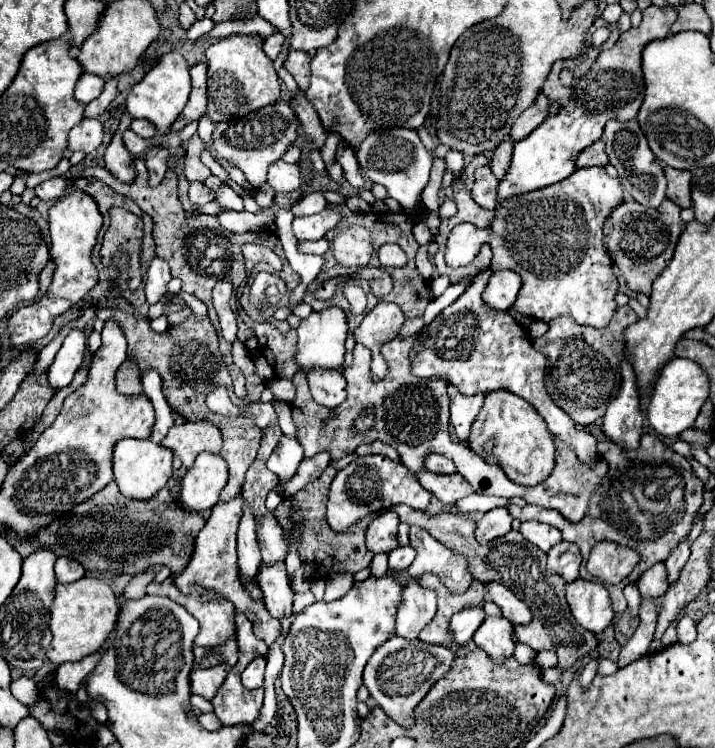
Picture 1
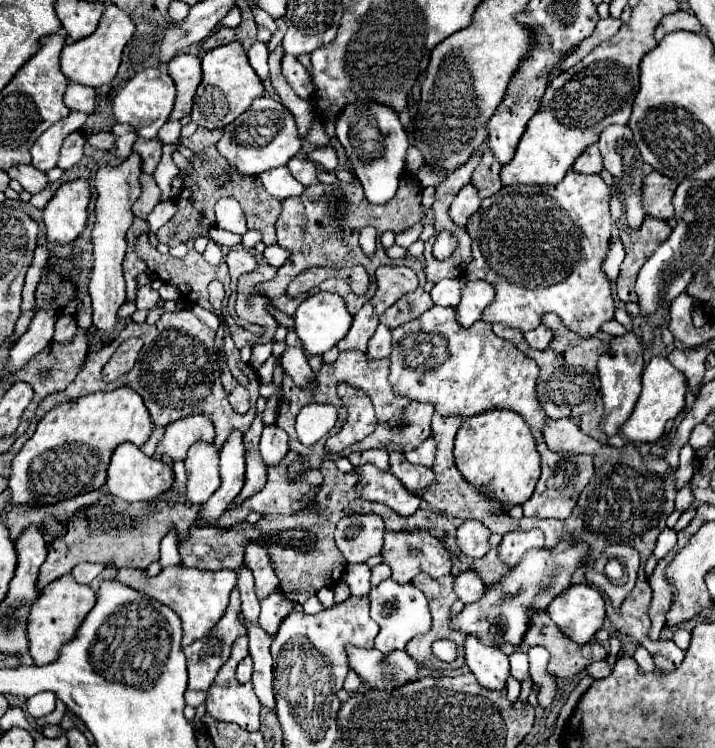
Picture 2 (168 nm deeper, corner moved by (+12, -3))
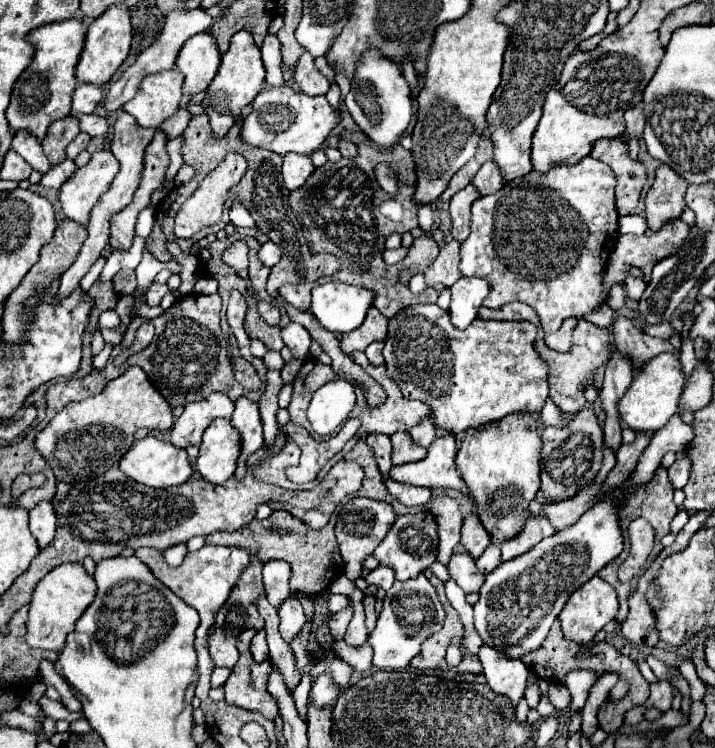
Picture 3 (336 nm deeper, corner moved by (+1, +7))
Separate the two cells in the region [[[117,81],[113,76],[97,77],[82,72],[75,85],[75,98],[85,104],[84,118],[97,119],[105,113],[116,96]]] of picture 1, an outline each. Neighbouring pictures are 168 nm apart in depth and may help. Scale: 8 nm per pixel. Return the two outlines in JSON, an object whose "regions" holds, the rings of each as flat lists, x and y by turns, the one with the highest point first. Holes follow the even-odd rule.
{"regions":[[[82,72,75,85,75,98,82,104,88,104,102,93,106,78,97,77,92,73]],[[107,76,105,86,100,96,92,102,85,104,84,118,97,119,100,114,105,113,112,100,116,96,117,81,113,76]]]}

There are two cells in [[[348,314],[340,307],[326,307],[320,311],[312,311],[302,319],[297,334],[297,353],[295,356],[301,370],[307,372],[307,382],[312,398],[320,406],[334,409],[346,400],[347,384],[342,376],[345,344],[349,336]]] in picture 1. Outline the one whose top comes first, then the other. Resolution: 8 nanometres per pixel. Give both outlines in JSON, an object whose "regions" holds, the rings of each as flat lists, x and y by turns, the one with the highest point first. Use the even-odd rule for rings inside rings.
{"regions":[[[326,307,320,311,312,311,302,319,297,334,297,353,295,356,301,370,308,372,312,368,341,369,344,363,345,344,349,336,348,314,340,307]],[[312,368,306,374,314,401,327,409,334,409,346,400,347,384,340,369]]]}

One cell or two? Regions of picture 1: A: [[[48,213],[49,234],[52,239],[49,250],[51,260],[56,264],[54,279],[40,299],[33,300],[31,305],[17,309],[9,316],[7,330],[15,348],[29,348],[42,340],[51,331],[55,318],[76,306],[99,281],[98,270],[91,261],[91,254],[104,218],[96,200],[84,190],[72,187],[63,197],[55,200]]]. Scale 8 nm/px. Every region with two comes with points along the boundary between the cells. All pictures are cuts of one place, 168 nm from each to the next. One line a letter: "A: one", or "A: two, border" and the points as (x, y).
A: one

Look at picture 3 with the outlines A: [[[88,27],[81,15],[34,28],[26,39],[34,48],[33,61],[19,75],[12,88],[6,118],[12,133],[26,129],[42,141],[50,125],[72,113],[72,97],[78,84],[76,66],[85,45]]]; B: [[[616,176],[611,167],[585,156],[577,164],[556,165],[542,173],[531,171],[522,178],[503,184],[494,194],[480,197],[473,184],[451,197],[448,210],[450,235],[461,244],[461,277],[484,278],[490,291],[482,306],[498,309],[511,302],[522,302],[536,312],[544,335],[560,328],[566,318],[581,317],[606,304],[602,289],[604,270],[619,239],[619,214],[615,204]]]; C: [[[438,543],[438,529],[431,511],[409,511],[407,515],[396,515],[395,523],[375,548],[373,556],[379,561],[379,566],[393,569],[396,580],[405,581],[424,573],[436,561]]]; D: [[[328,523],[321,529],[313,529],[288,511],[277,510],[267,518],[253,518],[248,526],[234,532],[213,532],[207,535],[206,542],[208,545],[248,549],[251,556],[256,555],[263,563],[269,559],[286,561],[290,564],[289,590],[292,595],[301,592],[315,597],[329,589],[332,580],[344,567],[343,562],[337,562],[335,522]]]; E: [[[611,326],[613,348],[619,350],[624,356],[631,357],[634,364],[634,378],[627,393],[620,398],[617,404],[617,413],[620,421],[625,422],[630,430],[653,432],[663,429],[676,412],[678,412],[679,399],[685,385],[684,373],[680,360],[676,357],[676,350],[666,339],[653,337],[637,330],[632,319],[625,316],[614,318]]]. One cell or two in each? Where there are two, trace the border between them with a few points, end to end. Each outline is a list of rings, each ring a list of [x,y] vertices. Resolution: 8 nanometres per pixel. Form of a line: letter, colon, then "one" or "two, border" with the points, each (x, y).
A: one
B: two, border (480, 197), (470, 208), (468, 236), (459, 242)
C: one
D: one
E: two, border (674, 353), (667, 351), (659, 353), (648, 359), (634, 373)

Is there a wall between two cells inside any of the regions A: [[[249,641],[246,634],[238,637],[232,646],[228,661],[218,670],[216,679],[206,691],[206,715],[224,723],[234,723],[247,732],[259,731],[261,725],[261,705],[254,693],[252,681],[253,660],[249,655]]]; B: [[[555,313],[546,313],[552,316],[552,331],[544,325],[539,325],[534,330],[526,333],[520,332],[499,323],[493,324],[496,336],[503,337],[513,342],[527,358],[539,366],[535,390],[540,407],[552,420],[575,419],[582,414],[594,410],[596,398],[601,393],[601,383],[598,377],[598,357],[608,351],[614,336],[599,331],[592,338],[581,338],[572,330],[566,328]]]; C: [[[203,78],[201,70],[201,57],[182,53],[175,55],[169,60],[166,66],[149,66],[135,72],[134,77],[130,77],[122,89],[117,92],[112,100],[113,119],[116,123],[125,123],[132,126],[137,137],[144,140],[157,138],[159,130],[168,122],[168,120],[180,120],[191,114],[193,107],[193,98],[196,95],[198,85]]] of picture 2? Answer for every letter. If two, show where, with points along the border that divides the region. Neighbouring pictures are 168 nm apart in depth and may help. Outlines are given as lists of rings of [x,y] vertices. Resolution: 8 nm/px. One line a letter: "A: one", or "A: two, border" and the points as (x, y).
A: two, border (248, 654), (236, 666), (234, 674), (239, 681), (250, 683)
B: two, border (551, 331), (552, 339), (543, 348), (530, 346), (522, 338), (523, 333)
C: two, border (166, 66), (167, 73), (175, 87), (175, 96), (169, 118)

